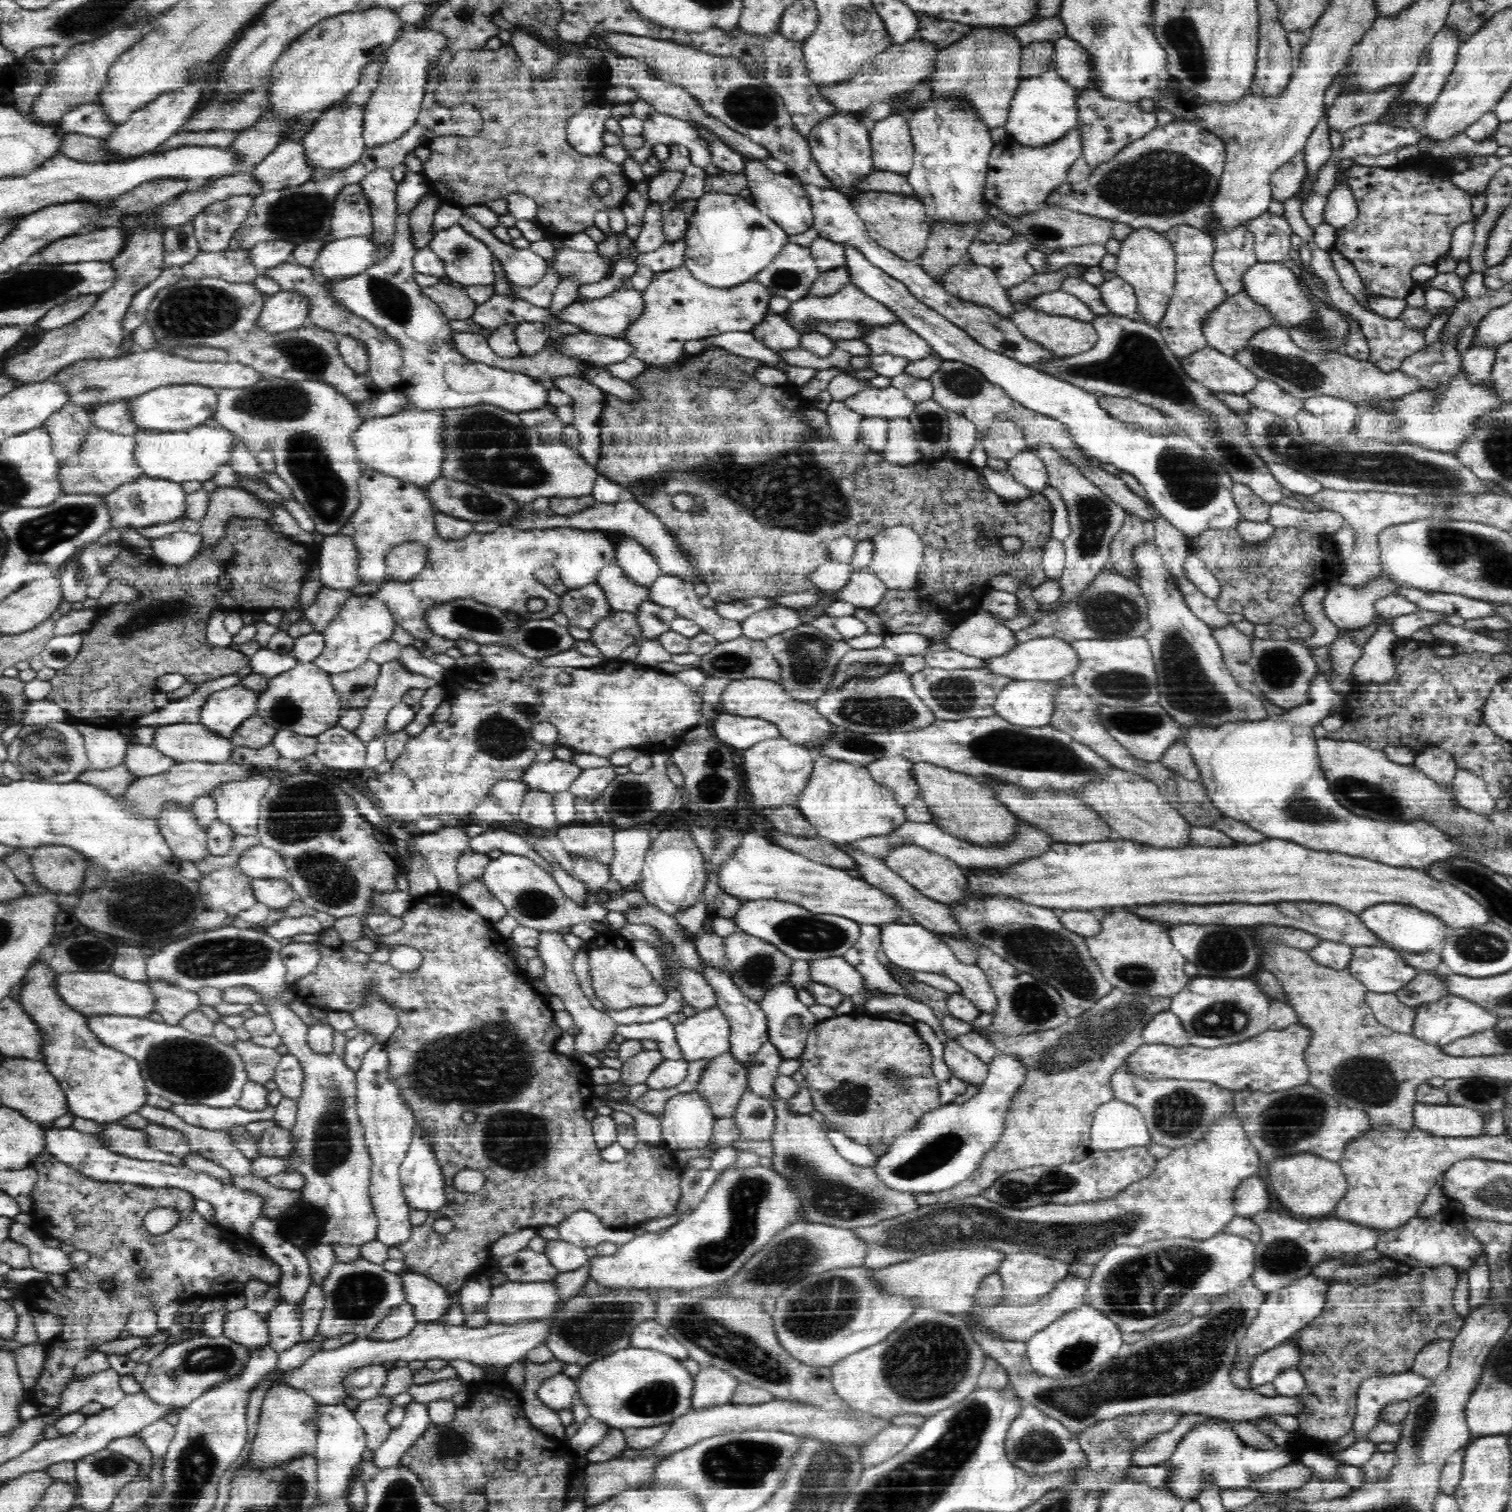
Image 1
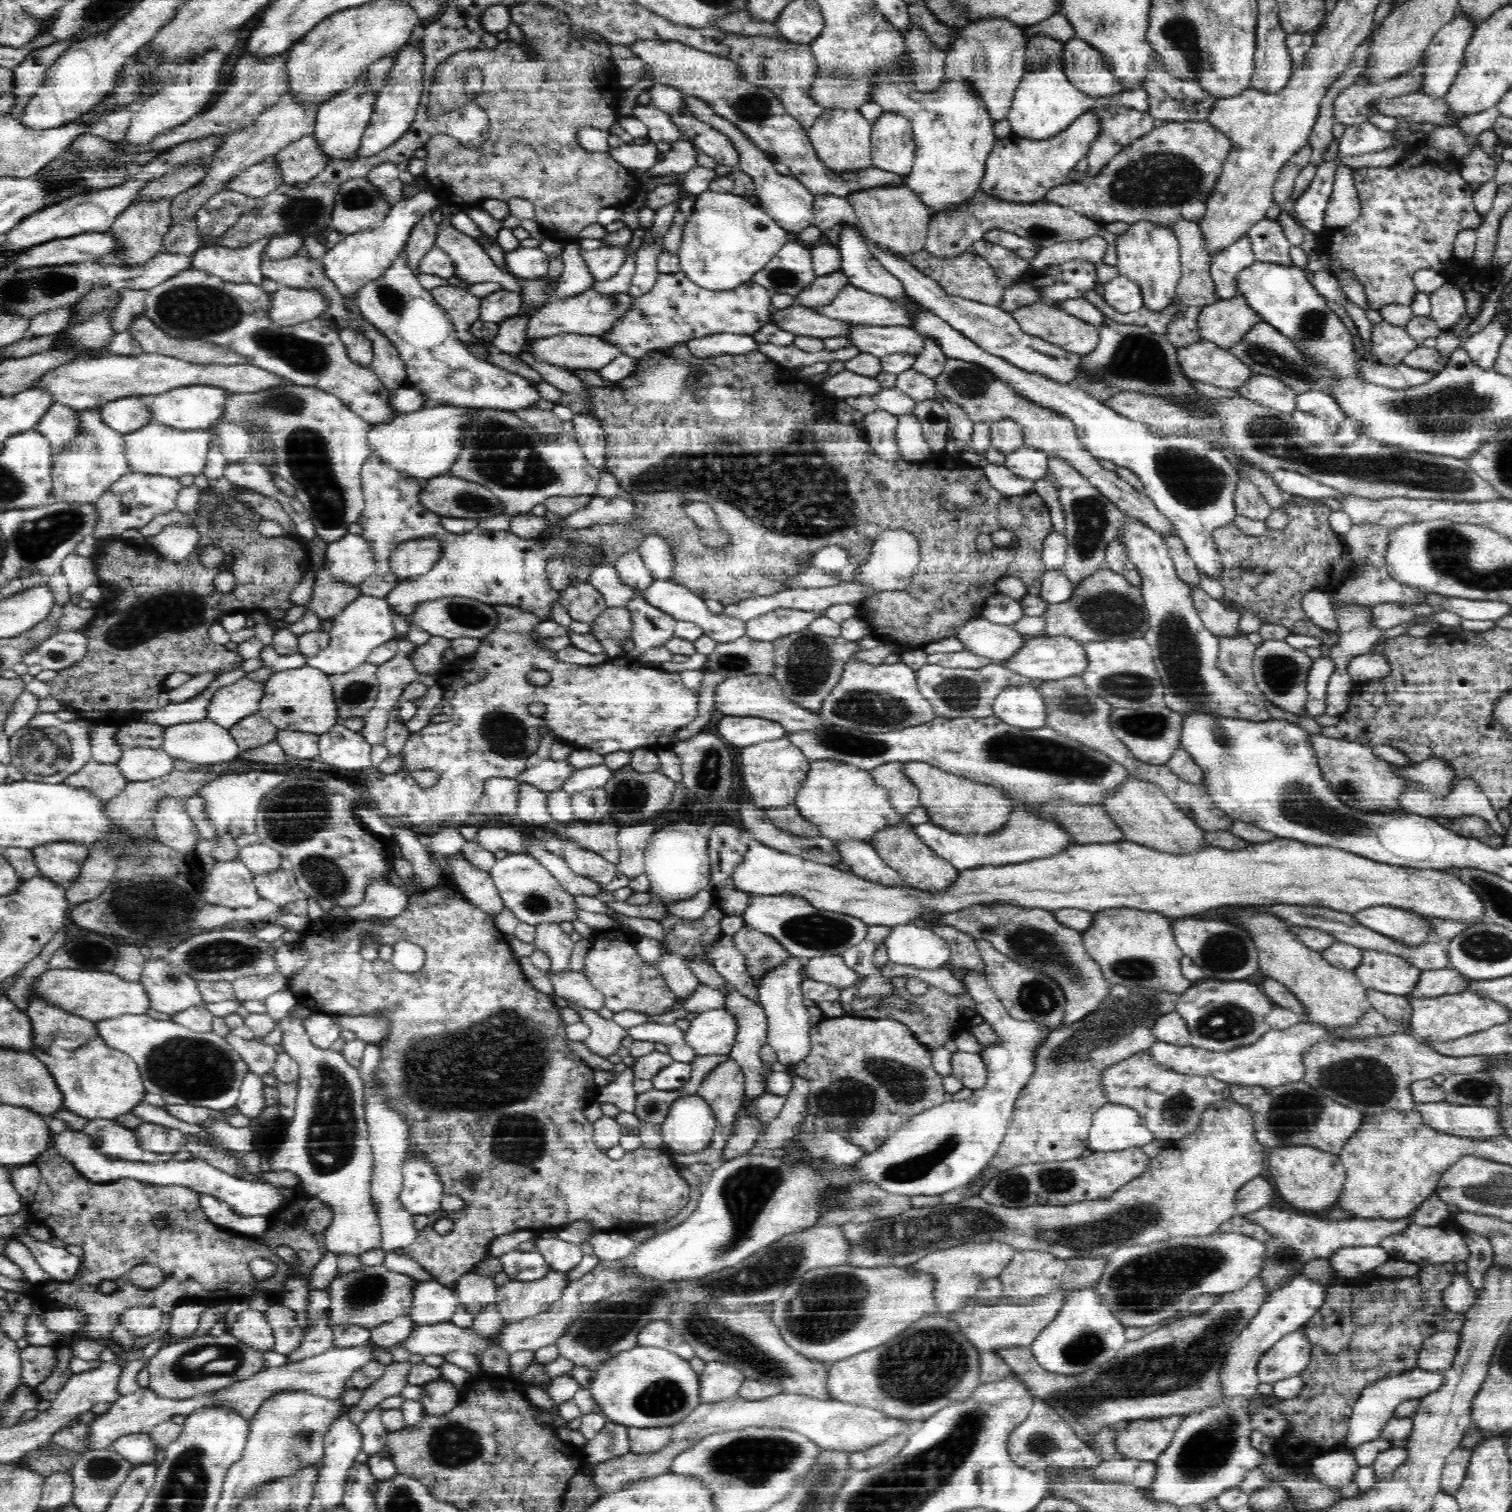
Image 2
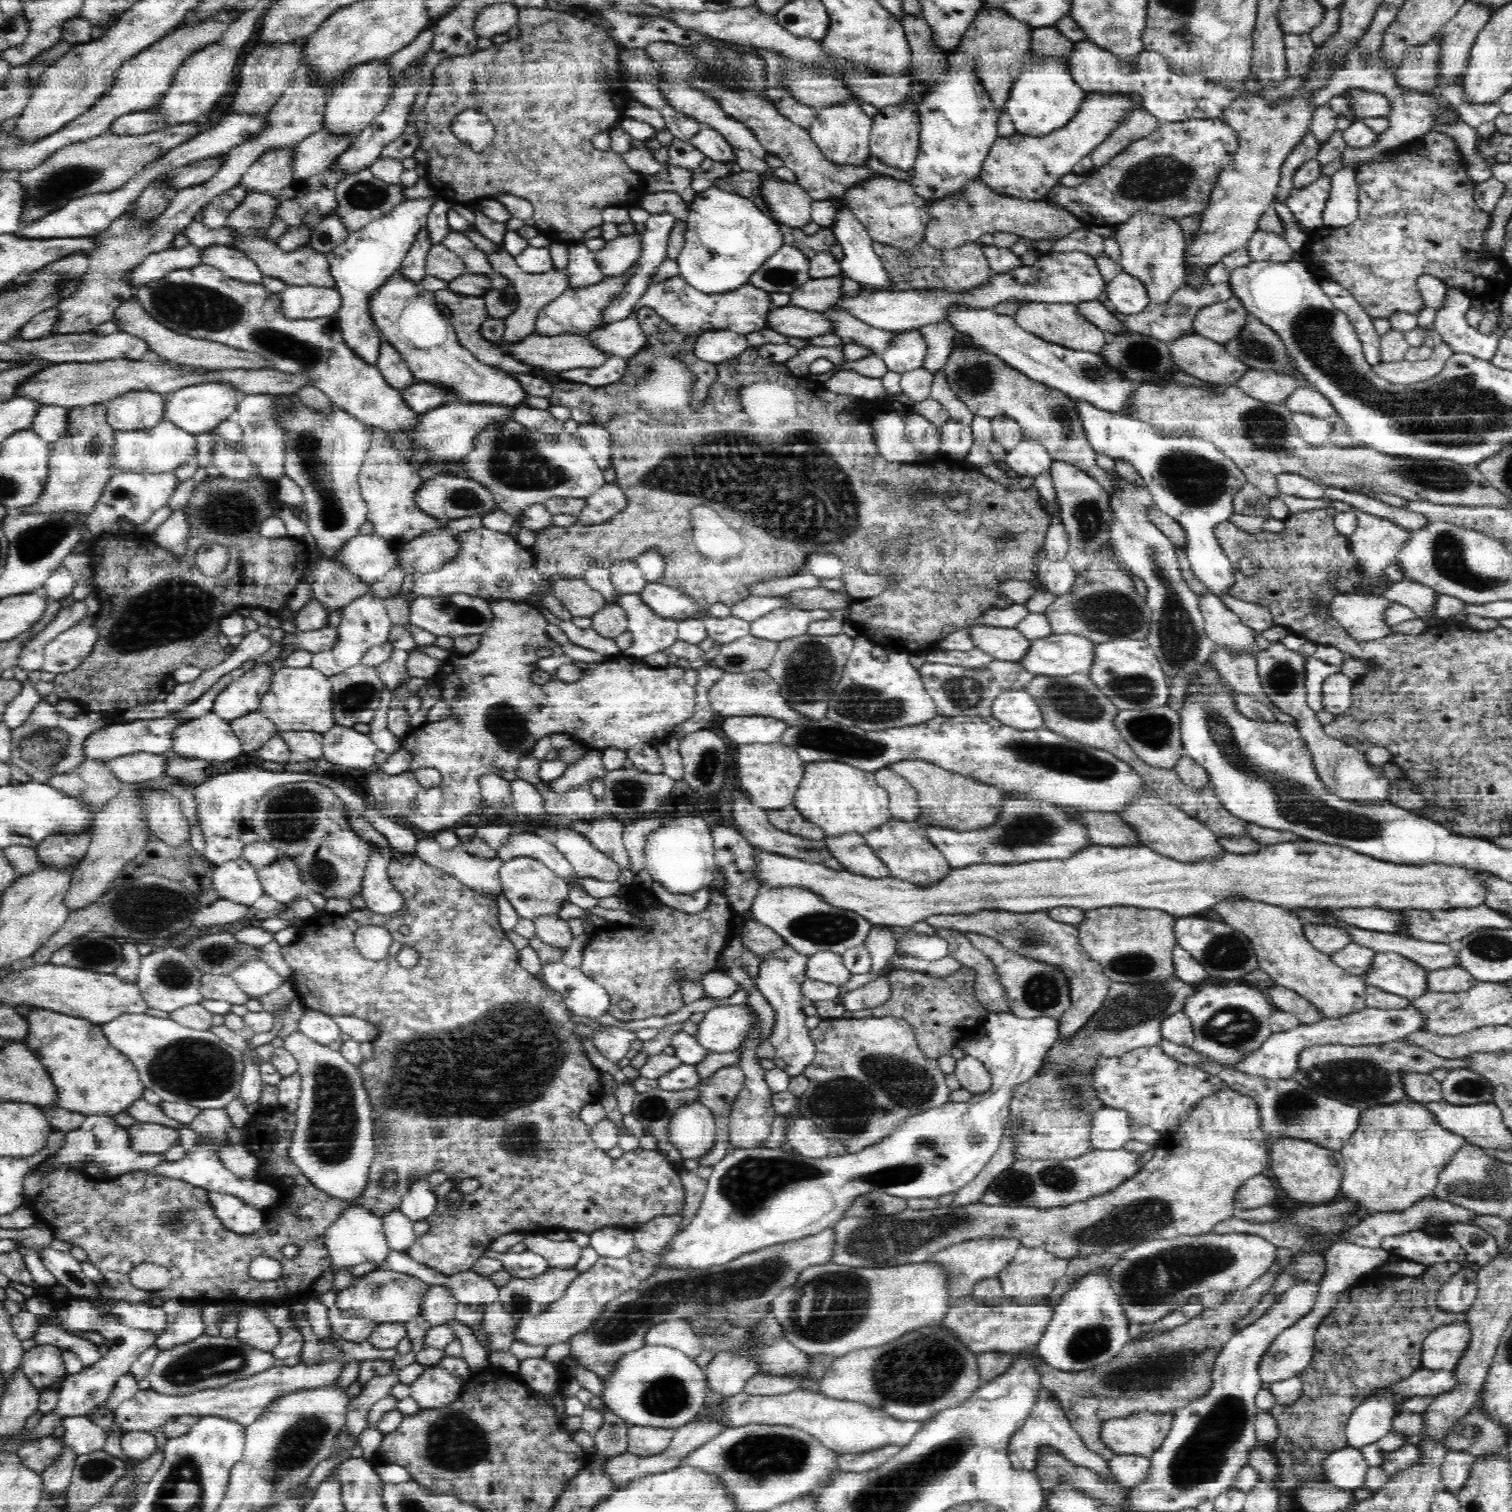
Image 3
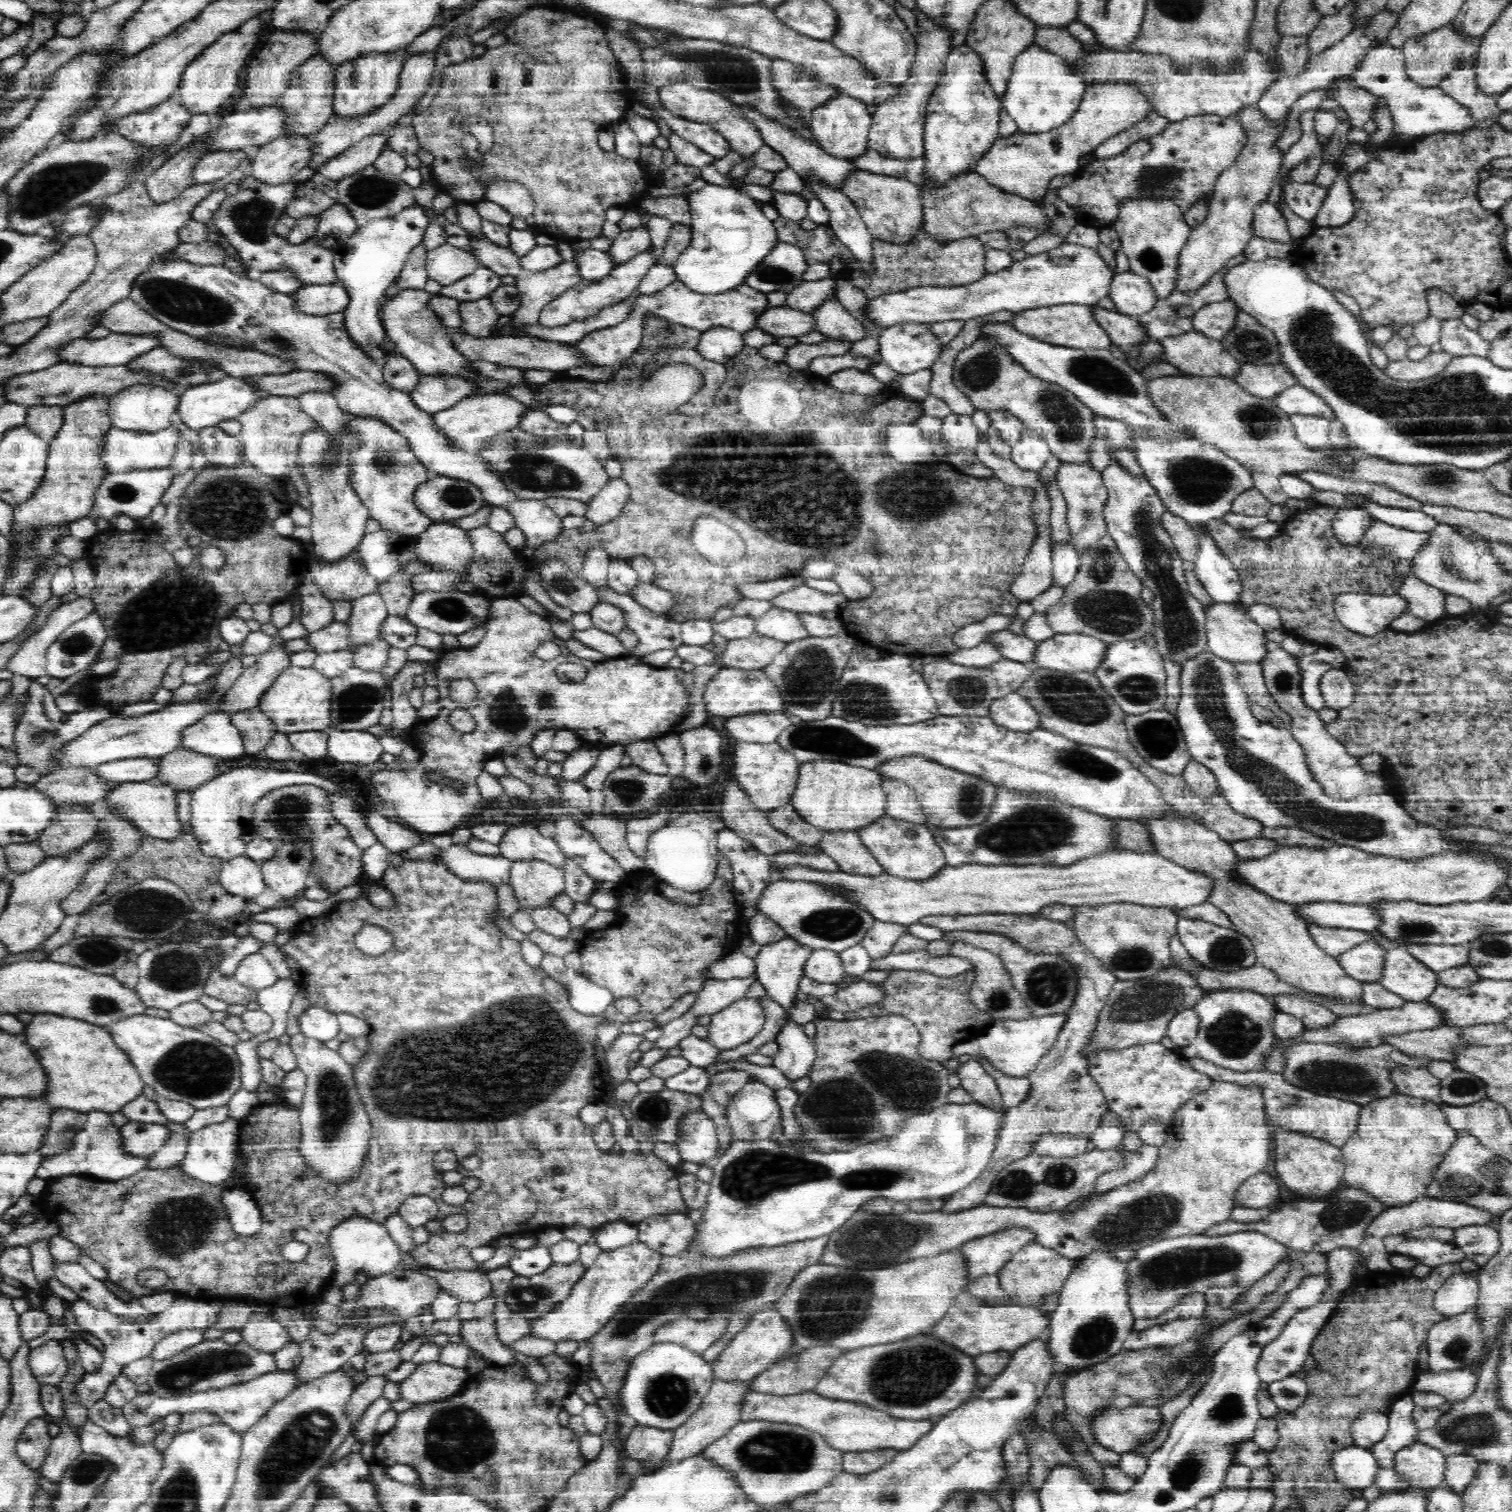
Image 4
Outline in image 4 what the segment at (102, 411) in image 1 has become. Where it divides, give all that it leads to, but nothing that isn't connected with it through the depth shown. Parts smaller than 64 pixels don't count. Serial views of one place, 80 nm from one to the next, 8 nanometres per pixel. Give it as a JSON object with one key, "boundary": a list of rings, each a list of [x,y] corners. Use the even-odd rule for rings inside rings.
{"boundary":[[[134,384],[109,400],[108,414],[111,425],[120,427],[122,430],[144,431],[155,433],[160,429],[168,429],[172,426],[171,416],[177,411],[178,401],[181,397],[182,388],[169,386],[168,390],[161,386],[146,386]]]}

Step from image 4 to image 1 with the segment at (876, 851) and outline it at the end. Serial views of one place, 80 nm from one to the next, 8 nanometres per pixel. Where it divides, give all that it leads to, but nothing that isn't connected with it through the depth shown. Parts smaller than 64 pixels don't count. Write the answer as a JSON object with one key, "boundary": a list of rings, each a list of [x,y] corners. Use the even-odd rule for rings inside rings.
{"boundary":[[[901,843],[888,852],[884,858],[886,866],[899,874],[906,882],[909,882],[918,892],[935,900],[937,903],[948,905],[956,902],[964,894],[964,888],[968,874],[954,861],[916,846],[915,843]]]}

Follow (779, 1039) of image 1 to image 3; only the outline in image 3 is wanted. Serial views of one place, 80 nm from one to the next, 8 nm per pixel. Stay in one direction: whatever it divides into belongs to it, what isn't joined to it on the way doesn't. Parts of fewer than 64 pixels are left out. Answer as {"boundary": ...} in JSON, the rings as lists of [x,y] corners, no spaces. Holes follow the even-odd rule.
{"boundary":[[[787,943],[778,947],[772,954],[762,958],[759,973],[755,984],[757,989],[768,1000],[770,1007],[776,1013],[776,1022],[772,1028],[772,1034],[768,1036],[768,1041],[775,1049],[773,1061],[777,1068],[786,1072],[790,1077],[802,1075],[804,1070],[811,1064],[815,1057],[815,1045],[810,1039],[809,1030],[806,1028],[806,1016],[803,1014],[801,986],[807,978],[805,975],[809,956],[800,954],[795,947],[788,946]]]}

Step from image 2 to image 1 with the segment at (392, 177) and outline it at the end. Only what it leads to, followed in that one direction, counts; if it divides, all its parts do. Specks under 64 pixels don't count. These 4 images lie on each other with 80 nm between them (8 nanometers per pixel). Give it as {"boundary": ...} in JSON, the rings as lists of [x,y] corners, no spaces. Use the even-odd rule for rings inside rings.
{"boundary":[[[378,168],[366,175],[360,182],[364,195],[374,212],[374,230],[369,235],[370,242],[381,242],[385,248],[393,248],[396,233],[396,188],[391,168]]]}

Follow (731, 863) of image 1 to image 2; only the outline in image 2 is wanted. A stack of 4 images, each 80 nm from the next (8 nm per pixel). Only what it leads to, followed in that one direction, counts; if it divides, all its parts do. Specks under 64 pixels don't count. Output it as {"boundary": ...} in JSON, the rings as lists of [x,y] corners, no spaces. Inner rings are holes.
{"boundary":[[[1280,837],[1271,840],[1270,842],[1256,845],[1251,844],[1250,848],[1242,850],[1224,850],[1216,847],[1211,847],[1200,850],[1200,852],[1186,854],[1170,854],[1160,852],[1148,846],[1144,846],[1135,842],[1128,842],[1126,840],[1087,845],[1074,844],[1067,850],[1064,850],[1064,852],[1058,854],[1058,856],[1054,857],[1040,857],[1031,861],[1011,865],[980,866],[972,867],[968,870],[960,870],[957,872],[957,878],[954,879],[948,887],[938,891],[924,891],[920,890],[918,887],[912,887],[908,885],[884,885],[884,883],[870,882],[868,879],[862,878],[857,874],[847,873],[827,864],[820,864],[814,861],[800,858],[796,855],[778,851],[774,848],[770,848],[770,846],[766,846],[766,843],[762,843],[762,841],[752,838],[750,844],[748,845],[747,851],[745,852],[745,857],[742,859],[742,862],[739,862],[738,866],[736,866],[736,868],[732,871],[731,881],[733,887],[736,890],[747,892],[748,894],[751,894],[752,897],[756,896],[756,894],[762,895],[795,893],[802,895],[802,897],[806,897],[806,899],[808,899],[808,901],[810,901],[810,903],[812,903],[812,905],[815,907],[822,907],[824,910],[832,910],[844,914],[855,915],[856,918],[859,918],[862,920],[862,922],[865,922],[868,925],[876,924],[876,926],[880,926],[880,924],[882,924],[882,926],[891,927],[908,925],[912,919],[924,918],[924,916],[926,916],[928,913],[956,913],[959,912],[959,910],[972,908],[972,906],[976,905],[994,904],[1008,904],[1008,906],[1013,906],[1013,908],[1020,909],[1048,909],[1051,911],[1064,908],[1076,908],[1091,913],[1100,910],[1126,907],[1138,909],[1141,911],[1156,911],[1173,919],[1188,917],[1195,915],[1196,913],[1204,913],[1210,909],[1218,909],[1227,905],[1236,905],[1237,903],[1248,903],[1248,905],[1259,905],[1260,907],[1270,907],[1272,905],[1310,905],[1334,909],[1340,912],[1348,913],[1349,915],[1353,915],[1357,911],[1364,910],[1366,908],[1386,905],[1391,906],[1392,908],[1410,910],[1417,913],[1418,915],[1434,914],[1438,915],[1439,918],[1468,919],[1468,921],[1477,921],[1478,919],[1483,919],[1486,917],[1486,912],[1478,893],[1472,889],[1470,883],[1464,882],[1460,875],[1456,875],[1456,873],[1452,873],[1452,871],[1444,871],[1444,869],[1436,867],[1429,867],[1426,870],[1422,870],[1417,869],[1416,867],[1392,866],[1391,863],[1376,862],[1370,858],[1360,856],[1359,854],[1354,854],[1346,850],[1342,850],[1339,847],[1316,846],[1312,843],[1300,842],[1298,840]]]}

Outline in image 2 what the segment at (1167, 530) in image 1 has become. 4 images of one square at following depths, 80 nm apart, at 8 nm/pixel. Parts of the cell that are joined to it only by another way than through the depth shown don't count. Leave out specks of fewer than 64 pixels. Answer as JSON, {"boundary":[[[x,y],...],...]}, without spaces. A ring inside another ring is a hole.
{"boundary":[[[1163,534],[1161,536],[1164,539],[1164,545],[1170,551],[1170,557],[1172,557],[1172,561],[1174,562],[1174,569],[1178,575],[1178,579],[1190,587],[1200,588],[1200,573],[1192,558],[1189,558],[1183,541],[1177,534],[1172,534],[1172,536],[1171,534]]]}

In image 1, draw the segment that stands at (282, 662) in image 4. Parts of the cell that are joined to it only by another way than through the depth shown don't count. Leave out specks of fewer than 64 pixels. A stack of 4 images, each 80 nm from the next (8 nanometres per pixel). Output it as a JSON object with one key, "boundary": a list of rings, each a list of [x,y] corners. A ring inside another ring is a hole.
{"boundary":[[[241,683],[213,692],[202,706],[199,722],[208,730],[232,739],[240,723],[255,714],[259,694]]]}

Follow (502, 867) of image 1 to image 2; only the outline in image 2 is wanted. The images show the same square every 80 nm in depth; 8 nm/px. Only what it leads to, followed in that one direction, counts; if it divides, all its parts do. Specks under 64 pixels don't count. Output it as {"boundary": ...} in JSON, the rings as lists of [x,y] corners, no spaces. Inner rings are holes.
{"boundary":[[[508,853],[506,857],[497,859],[489,873],[504,906],[514,913],[519,922],[532,926],[558,924],[569,928],[572,920],[577,919],[576,910],[579,908],[575,905],[574,896],[532,855]]]}

